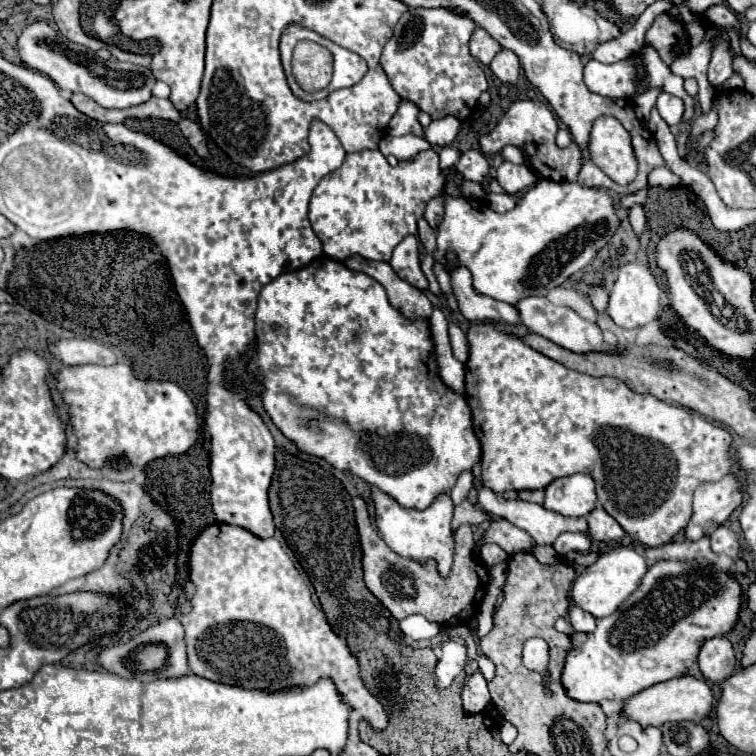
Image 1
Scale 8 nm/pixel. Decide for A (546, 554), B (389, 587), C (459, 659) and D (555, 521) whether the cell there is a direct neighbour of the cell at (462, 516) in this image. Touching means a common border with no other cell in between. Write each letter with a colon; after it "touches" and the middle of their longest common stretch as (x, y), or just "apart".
A: apart
B: touches (462, 525)
C: apart
D: touches (485, 511)

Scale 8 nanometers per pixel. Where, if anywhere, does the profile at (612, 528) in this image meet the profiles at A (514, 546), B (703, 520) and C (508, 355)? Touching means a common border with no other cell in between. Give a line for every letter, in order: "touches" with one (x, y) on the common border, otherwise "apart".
A: apart
B: apart
C: touches (612, 518)

